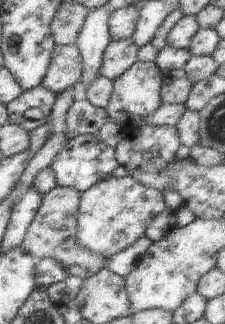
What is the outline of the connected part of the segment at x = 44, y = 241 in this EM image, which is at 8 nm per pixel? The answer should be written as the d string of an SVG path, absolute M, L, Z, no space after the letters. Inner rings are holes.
M57 186L49 193L42 195L41 205L30 223L22 246L25 253L40 259L55 259L55 263L63 265L70 276L80 277L83 281L101 271L107 262L105 257L99 257L77 243L76 215L80 204L80 193L69 186Z

